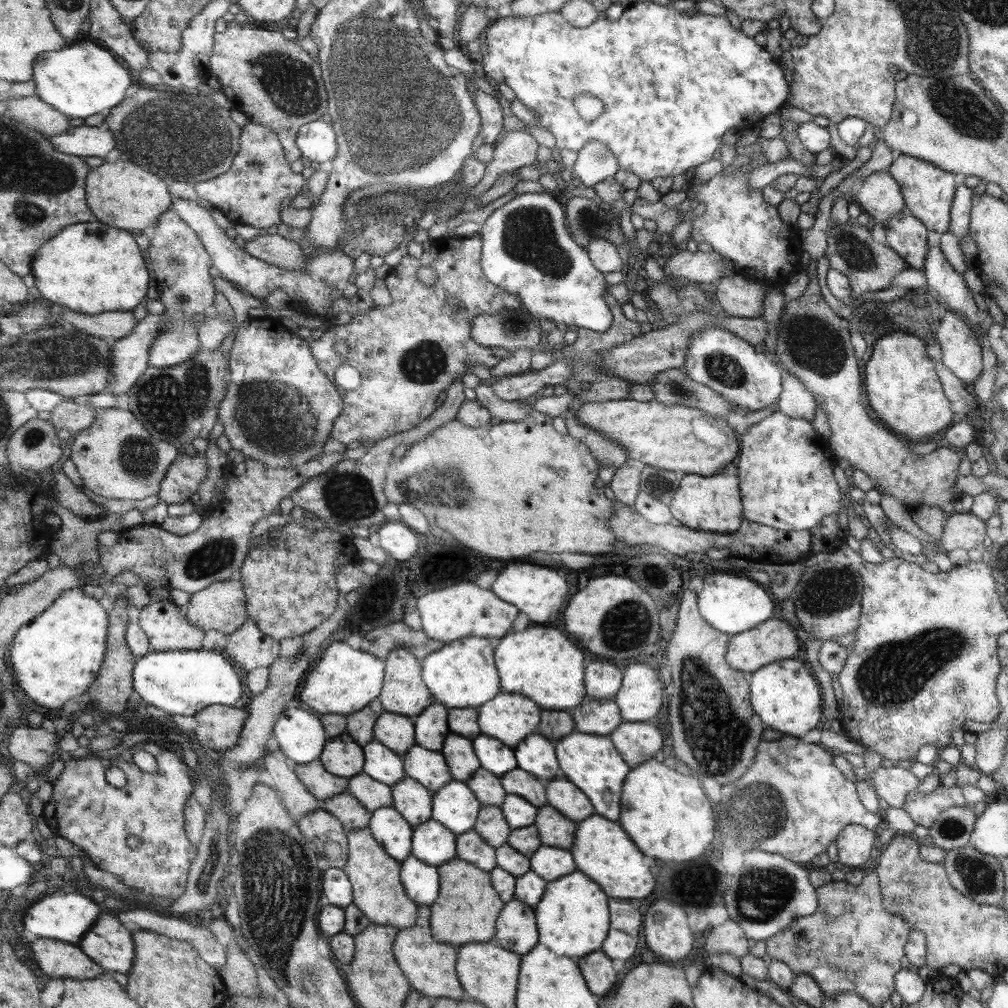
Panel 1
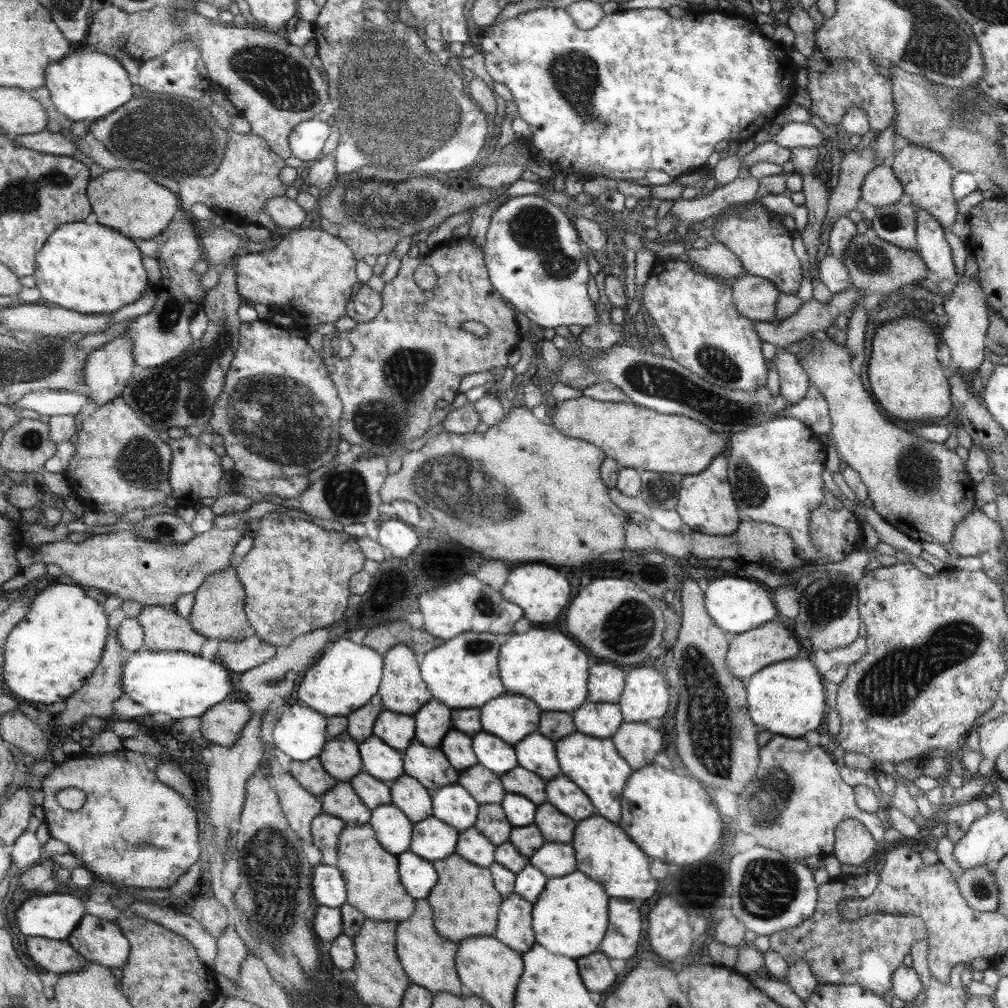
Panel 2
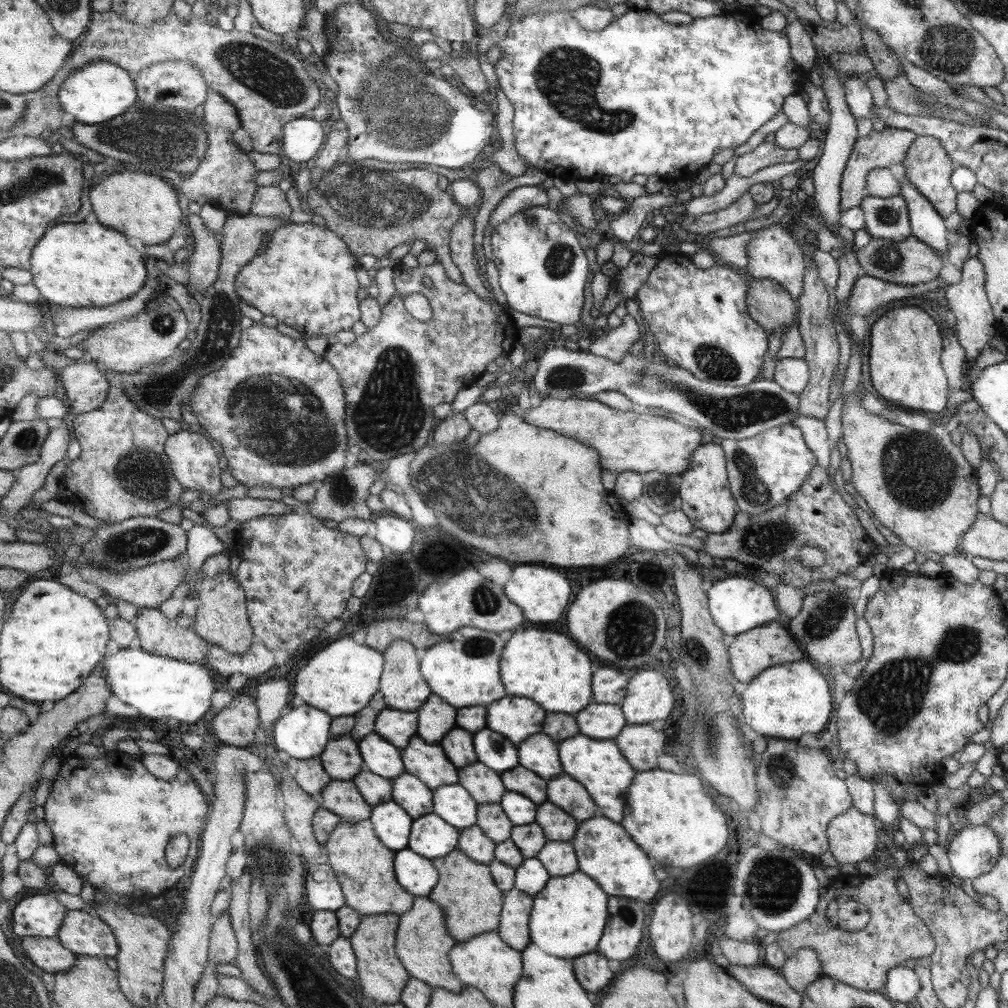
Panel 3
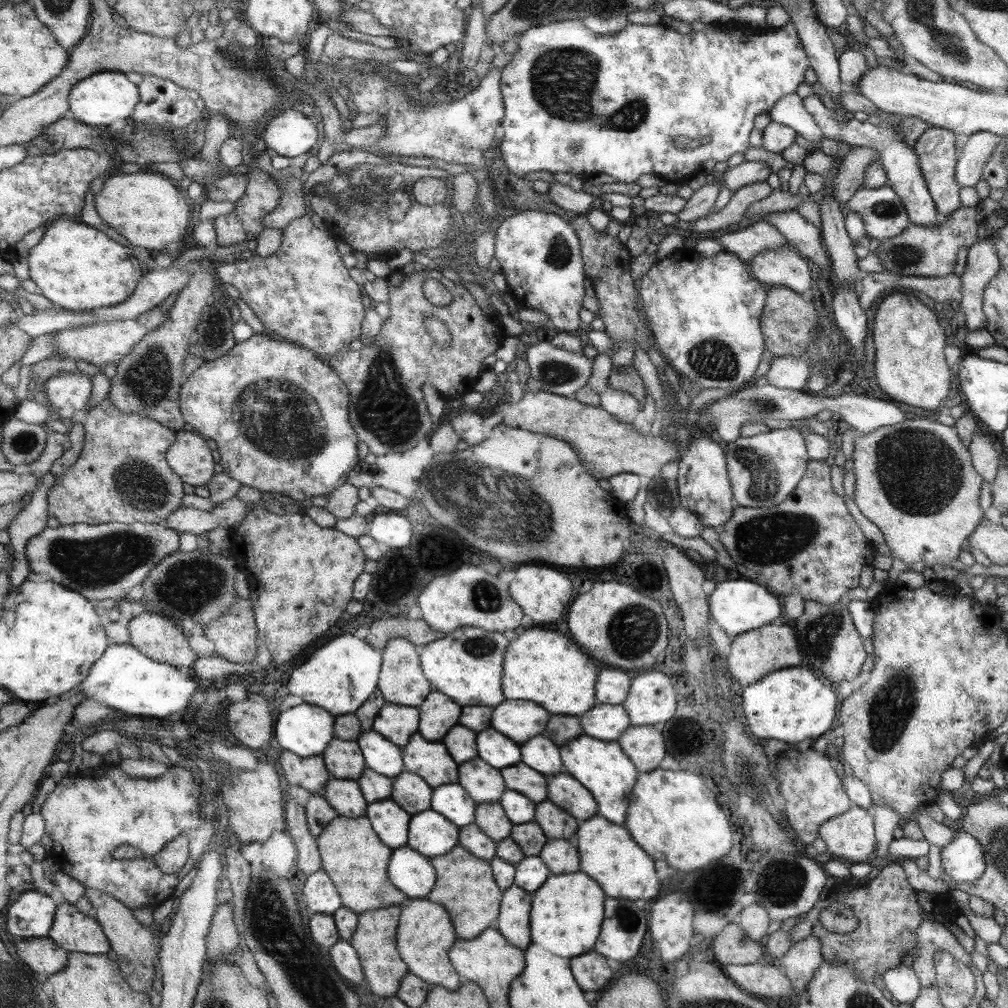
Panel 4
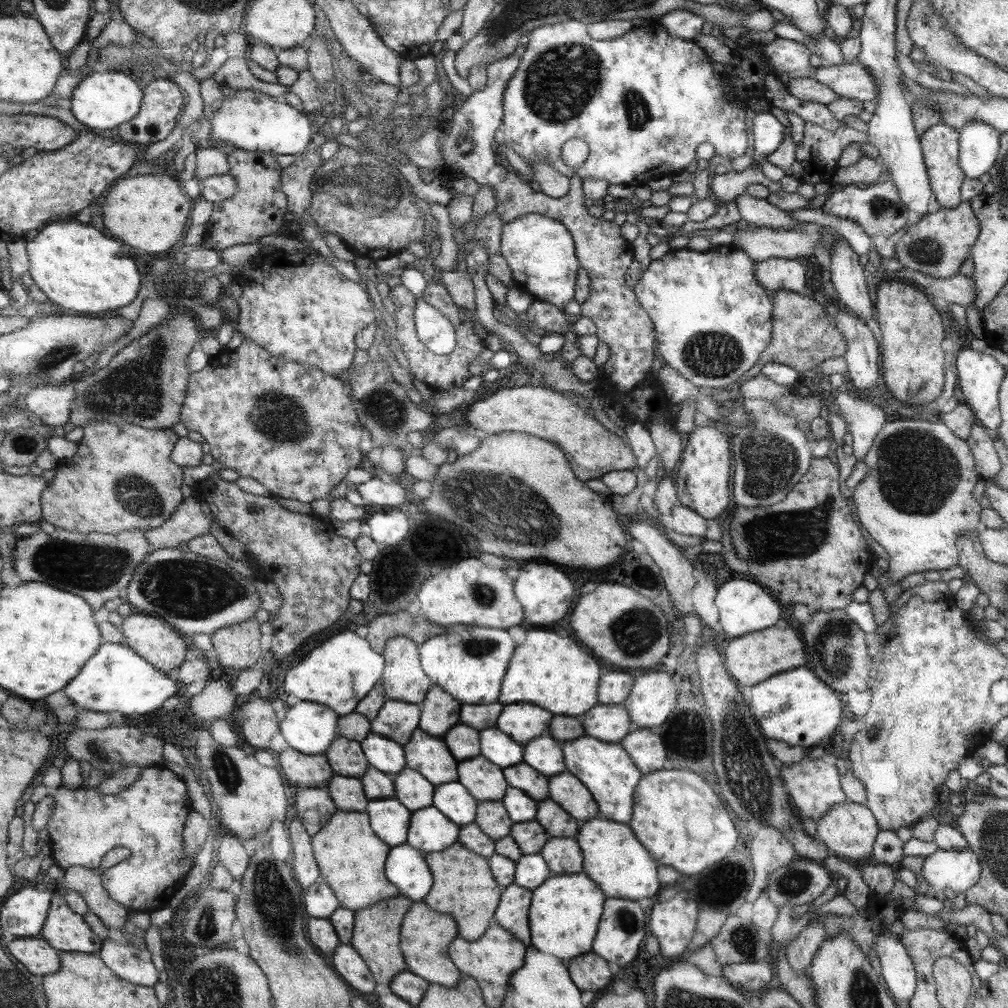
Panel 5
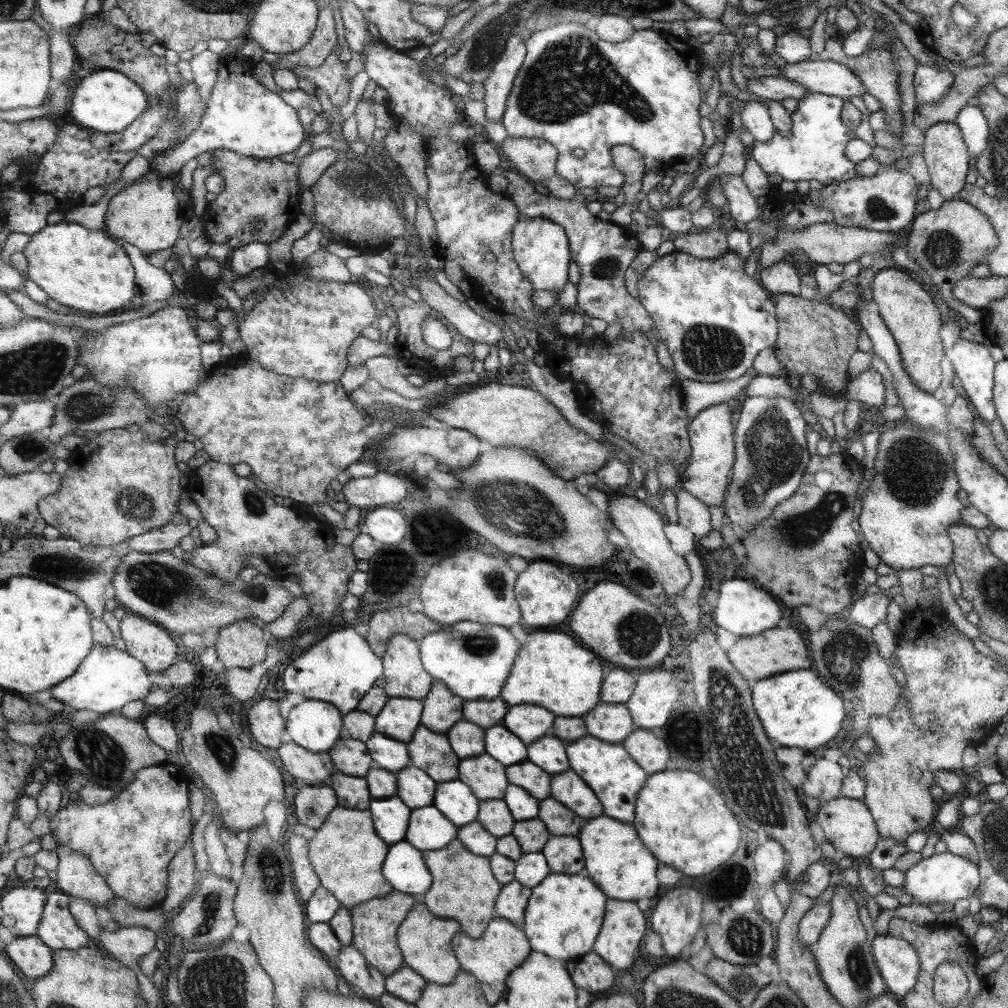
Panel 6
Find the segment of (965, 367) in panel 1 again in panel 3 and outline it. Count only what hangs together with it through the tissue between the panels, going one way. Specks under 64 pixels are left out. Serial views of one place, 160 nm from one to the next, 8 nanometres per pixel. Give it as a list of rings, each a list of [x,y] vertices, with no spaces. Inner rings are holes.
[[[967,258],[961,270],[961,280],[957,284],[941,286],[939,296],[949,306],[955,320],[953,328],[959,345],[964,350],[966,366],[969,365],[971,358],[979,356],[979,352],[985,348],[987,340],[993,336],[995,328],[994,316],[991,316],[989,299],[985,298],[986,272],[982,263],[977,258]]]

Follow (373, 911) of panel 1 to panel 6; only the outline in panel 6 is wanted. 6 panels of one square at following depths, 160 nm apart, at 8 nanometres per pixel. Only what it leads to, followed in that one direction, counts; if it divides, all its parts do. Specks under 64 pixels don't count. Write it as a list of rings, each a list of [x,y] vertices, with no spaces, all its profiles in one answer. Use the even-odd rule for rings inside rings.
[[[338,807],[333,809],[327,822],[310,840],[310,861],[322,878],[323,887],[330,890],[345,908],[353,909],[362,902],[387,896],[394,886],[385,878],[384,862],[390,843],[378,835],[369,810]]]

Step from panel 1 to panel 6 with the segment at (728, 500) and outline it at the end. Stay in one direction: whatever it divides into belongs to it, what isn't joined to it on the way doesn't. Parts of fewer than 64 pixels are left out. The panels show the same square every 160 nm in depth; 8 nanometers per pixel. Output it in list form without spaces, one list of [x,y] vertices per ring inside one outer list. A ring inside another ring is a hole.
[[[727,403],[700,410],[689,424],[690,458],[679,473],[679,488],[692,494],[705,506],[719,506],[725,494],[729,470],[733,462],[733,426]]]

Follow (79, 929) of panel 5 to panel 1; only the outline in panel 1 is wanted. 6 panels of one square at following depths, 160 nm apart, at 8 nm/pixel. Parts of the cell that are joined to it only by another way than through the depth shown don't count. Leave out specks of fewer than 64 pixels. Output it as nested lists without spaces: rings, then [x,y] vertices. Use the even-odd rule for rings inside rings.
[[[110,911],[101,912],[79,945],[107,972],[121,972],[128,976],[135,965],[133,932]]]

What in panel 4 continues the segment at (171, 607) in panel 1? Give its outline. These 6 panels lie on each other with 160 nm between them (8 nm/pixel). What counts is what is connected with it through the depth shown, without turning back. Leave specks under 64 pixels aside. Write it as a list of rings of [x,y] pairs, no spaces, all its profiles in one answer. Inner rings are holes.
[[[140,607],[127,625],[131,635],[130,643],[157,662],[167,663],[182,670],[189,670],[194,662],[198,660],[197,654],[189,646],[189,640],[181,631],[178,623],[163,617],[159,612],[152,612],[149,609]]]

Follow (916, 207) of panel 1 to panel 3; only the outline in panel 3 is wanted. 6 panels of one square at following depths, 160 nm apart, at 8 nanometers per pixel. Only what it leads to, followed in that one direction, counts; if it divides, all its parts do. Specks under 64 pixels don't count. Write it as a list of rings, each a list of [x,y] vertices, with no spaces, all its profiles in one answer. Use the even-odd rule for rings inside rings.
[[[916,136],[907,149],[905,158],[901,164],[904,168],[904,176],[919,191],[923,198],[928,199],[942,218],[948,218],[956,212],[956,195],[958,191],[951,186],[950,174],[952,159],[946,153],[945,147],[933,137]]]

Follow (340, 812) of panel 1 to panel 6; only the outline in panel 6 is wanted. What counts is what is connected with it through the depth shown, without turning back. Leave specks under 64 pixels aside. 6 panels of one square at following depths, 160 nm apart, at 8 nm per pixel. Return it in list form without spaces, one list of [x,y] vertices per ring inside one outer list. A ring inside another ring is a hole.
[[[337,771],[330,784],[338,794],[339,807],[355,810],[371,808],[375,798],[370,793],[370,786],[367,786],[365,778],[353,778],[351,775]]]

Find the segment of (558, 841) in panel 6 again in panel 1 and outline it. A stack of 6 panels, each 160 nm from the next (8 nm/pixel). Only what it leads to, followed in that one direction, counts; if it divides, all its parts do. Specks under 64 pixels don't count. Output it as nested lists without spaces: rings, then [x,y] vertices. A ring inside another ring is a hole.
[[[543,845],[529,858],[530,870],[538,874],[546,882],[571,874],[576,870],[571,854],[562,848]]]

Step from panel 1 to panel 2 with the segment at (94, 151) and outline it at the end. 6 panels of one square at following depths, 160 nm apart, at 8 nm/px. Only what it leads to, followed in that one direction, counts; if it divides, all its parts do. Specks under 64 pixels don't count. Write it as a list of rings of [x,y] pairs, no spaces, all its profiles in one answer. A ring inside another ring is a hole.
[[[48,129],[31,134],[31,136],[18,135],[17,143],[31,150],[59,156],[71,156],[77,151],[73,139],[63,136],[61,133],[50,132]]]

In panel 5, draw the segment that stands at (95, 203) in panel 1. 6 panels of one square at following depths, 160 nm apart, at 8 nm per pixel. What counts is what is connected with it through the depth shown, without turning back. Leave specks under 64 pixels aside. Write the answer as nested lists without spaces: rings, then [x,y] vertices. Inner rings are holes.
[[[141,175],[121,178],[101,200],[103,222],[115,238],[143,252],[173,252],[186,237],[196,200],[184,192],[182,183],[167,175]]]

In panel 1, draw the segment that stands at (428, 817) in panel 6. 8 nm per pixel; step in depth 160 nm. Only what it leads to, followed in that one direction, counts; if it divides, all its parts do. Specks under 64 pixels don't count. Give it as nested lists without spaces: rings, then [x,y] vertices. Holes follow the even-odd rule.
[[[432,819],[414,828],[412,854],[428,865],[442,865],[457,854],[457,836]]]

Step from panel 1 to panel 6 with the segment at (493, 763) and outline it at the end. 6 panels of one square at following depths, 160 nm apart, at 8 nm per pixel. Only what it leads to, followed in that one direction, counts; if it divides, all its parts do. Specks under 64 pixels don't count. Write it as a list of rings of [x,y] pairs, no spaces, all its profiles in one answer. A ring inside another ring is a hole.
[[[503,726],[487,728],[487,754],[491,754],[503,766],[511,766],[527,760],[525,746],[519,738],[507,732]]]

